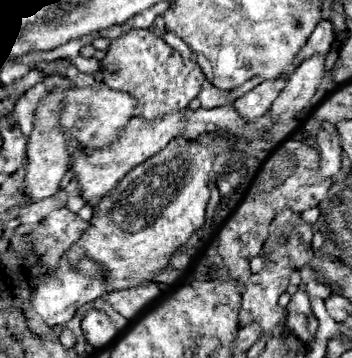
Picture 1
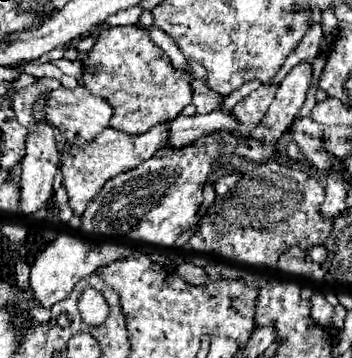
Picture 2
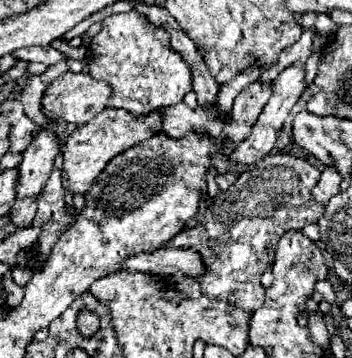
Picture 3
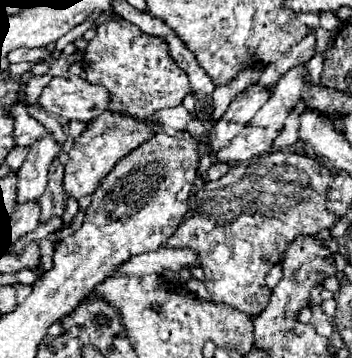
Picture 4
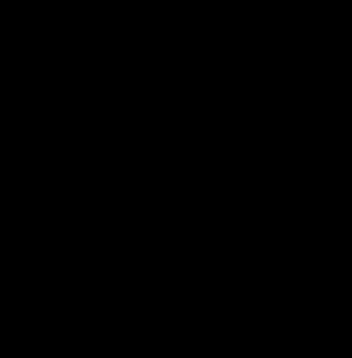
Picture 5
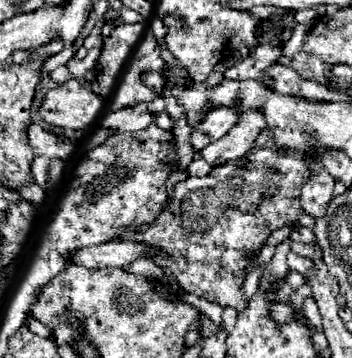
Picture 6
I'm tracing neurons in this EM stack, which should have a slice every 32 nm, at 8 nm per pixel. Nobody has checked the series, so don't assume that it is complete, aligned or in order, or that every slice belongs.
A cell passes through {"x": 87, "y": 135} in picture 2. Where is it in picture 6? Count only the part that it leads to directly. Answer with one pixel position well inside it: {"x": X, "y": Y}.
{"x": 72, "y": 104}

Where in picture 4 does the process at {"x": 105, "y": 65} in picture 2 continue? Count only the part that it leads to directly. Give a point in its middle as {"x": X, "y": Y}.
{"x": 134, "y": 69}

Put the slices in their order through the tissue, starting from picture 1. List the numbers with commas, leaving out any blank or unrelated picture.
1, 2, 3, 4, 6

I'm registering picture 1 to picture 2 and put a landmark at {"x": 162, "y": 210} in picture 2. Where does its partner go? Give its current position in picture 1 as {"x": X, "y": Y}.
{"x": 175, "y": 207}

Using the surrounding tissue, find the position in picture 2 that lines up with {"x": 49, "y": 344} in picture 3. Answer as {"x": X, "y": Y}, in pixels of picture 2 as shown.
{"x": 53, "y": 328}

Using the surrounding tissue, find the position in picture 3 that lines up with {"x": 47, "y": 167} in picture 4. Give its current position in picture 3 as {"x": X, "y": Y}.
{"x": 43, "y": 169}

